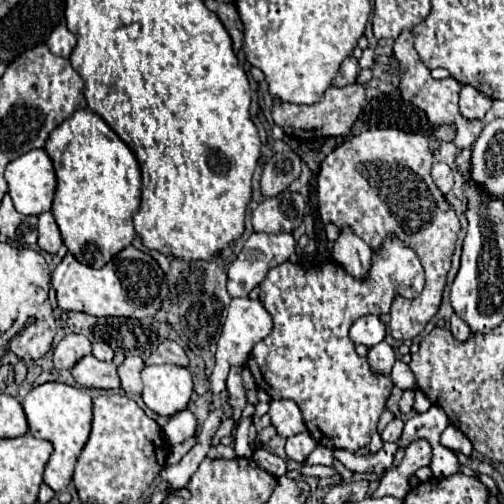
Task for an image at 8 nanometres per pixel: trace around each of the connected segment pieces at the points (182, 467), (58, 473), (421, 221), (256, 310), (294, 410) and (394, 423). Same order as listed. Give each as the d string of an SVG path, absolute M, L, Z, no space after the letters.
M222 409L209 412L207 420L203 422L201 430L197 432L197 442L195 442L195 446L183 456L183 460L181 460L179 464L163 468L161 476L163 476L173 488L181 488L181 486L185 486L185 484L189 482L191 474L197 470L197 466L201 464L201 460L207 456L207 452L209 452L209 448L211 448L211 442L213 442L213 436L215 436L215 432L217 432L221 420L223 420Z
M47 382L41 386L35 386L23 400L23 410L29 422L29 432L35 438L49 440L55 448L53 454L45 466L45 484L49 484L55 492L63 492L73 476L75 460L85 446L89 432L91 432L91 412L93 402L85 388L59 384L59 382Z
M375 128L347 138L327 154L317 178L319 214L323 222L333 222L337 228L351 226L371 248L379 248L383 238L395 232L421 258L427 280L425 290L413 300L397 296L391 306L391 336L395 340L415 338L437 314L459 232L455 210L439 188L435 190L429 174L431 164L433 154L425 136L407 134L397 128Z
M233 298L229 304L229 314L225 318L225 332L221 332L221 338L217 342L217 364L209 376L209 390L213 394L221 394L225 392L225 382L227 382L227 372L231 368L231 364L243 364L253 346L257 342L261 342L265 336L269 336L271 328L273 328L273 320L269 316L269 312L265 310L265 306L261 304L261 300L251 300L251 298Z
M271 400L269 404L269 416L271 424L277 428L279 436L293 436L299 432L305 432L305 422L301 416L301 410L293 400Z
M393 418L393 420L387 424L387 428L381 432L381 438L383 438L383 442L395 442L395 440L399 440L401 432L403 432L403 420Z

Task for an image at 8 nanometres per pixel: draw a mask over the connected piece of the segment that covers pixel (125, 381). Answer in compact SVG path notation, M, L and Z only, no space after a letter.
M127 356L125 362L119 366L119 378L121 378L121 388L125 390L127 396L141 394L143 384L141 384L141 370L143 370L143 360L137 356Z

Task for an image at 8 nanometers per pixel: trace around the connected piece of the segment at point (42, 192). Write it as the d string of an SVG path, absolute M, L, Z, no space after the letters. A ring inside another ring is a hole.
M31 150L13 160L5 170L5 180L17 212L29 216L51 210L55 170L45 150Z

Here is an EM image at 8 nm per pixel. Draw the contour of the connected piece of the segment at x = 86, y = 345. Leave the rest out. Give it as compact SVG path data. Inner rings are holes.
M69 334L53 350L55 368L57 370L73 368L75 362L79 358L83 358L85 354L91 354L91 342L85 336L81 336L81 334Z

